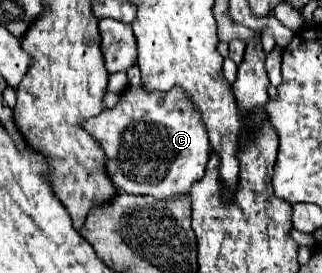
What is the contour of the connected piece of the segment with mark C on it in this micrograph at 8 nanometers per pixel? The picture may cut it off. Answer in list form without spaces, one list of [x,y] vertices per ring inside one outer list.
[[[142,85],[136,89],[126,87],[116,107],[86,119],[82,127],[98,139],[106,155],[106,175],[110,175],[110,181],[118,191],[130,195],[168,199],[188,193],[192,183],[202,179],[210,157],[210,141],[198,107],[190,103],[190,97],[180,87],[170,91],[146,91]]]

